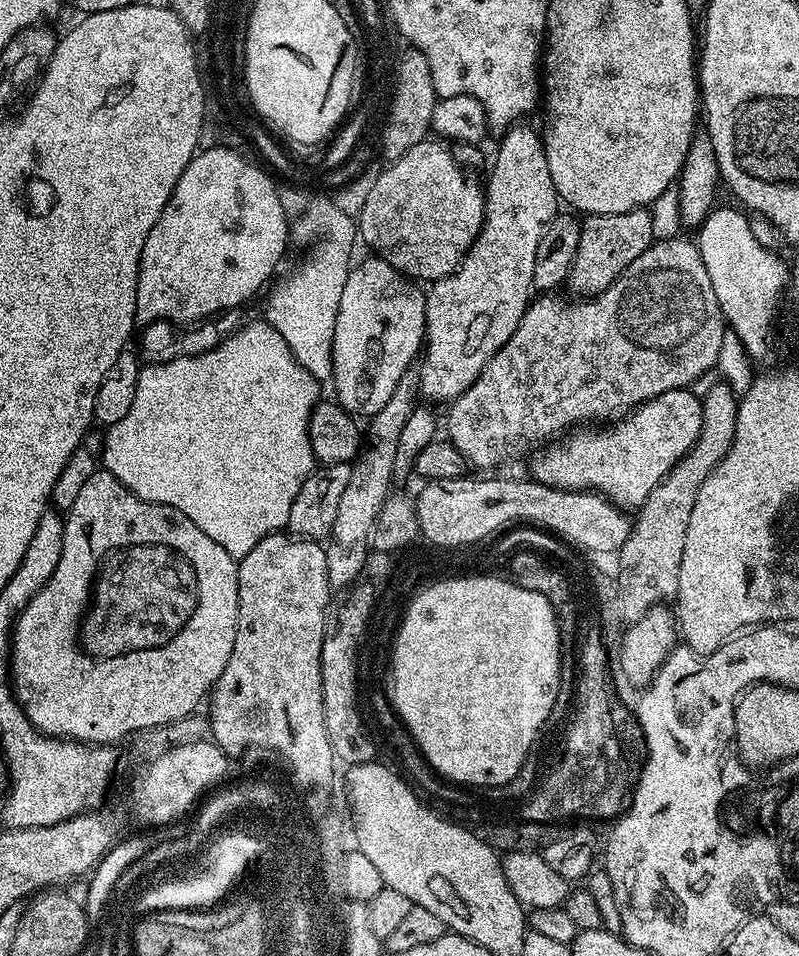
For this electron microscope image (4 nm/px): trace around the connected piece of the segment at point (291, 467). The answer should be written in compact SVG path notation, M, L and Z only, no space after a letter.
M260 318L253 324L247 324L237 328L231 336L225 337L216 348L206 353L180 356L160 363L145 363L144 369L136 376L136 389L132 392L128 409L113 422L112 429L104 436L103 467L106 471L114 474L114 478L118 478L118 482L122 482L122 486L126 486L128 491L138 498L155 504L169 504L174 510L186 514L186 518L190 518L190 522L194 522L194 526L198 526L202 534L214 538L214 542L218 542L218 546L222 546L222 550L226 550L226 554L234 558L250 554L250 550L254 550L254 546L258 546L262 538L281 531L287 525L290 506L294 506L298 490L302 490L318 464L310 446L308 419L322 396L321 381L314 379L310 370L298 364L294 354L290 354L290 346L286 346L282 334L278 334L278 330L274 330L274 326L270 326L267 319Z

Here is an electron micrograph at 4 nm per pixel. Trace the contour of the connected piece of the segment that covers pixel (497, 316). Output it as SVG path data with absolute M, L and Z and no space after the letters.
M517 122L503 133L504 141L496 152L496 161L484 188L484 225L471 250L455 272L435 281L429 287L432 289L427 289L424 298L424 343L422 359L418 364L418 392L423 399L425 396L428 400L451 402L470 390L478 374L482 374L486 362L490 362L496 351L510 342L510 334L518 330L518 322L522 322L528 305L534 299L532 279L538 242L542 242L546 226L550 226L561 211L562 201L556 194L554 178L550 178L550 162L546 162L541 133L524 123L528 122Z

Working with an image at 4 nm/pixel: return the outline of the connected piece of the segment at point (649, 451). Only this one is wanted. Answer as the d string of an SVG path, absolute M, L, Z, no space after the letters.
M687 388L666 390L666 394L658 394L658 398L640 404L627 416L607 426L580 426L569 431L563 438L541 447L531 457L531 479L551 488L561 488L564 492L599 492L621 510L639 509L650 490L662 483L664 475L691 450L702 430L701 397L694 393Z

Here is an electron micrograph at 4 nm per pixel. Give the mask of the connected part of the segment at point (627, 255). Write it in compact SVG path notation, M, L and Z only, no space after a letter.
M648 208L626 210L626 214L594 214L585 215L580 220L580 237L578 250L574 254L572 268L568 272L566 288L572 292L580 292L581 297L591 298L605 292L610 285L654 243L654 226L652 213Z

